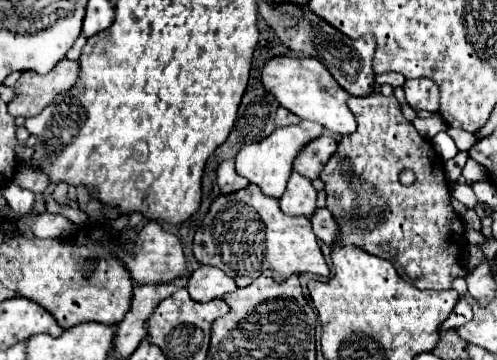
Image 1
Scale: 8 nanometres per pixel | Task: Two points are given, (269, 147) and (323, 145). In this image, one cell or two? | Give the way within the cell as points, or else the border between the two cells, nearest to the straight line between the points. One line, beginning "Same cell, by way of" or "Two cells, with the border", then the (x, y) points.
Two cells, with the border (293, 171), (292, 162), (296, 159), (298, 152), (310, 140), (318, 138), (318, 136), (326, 132)

